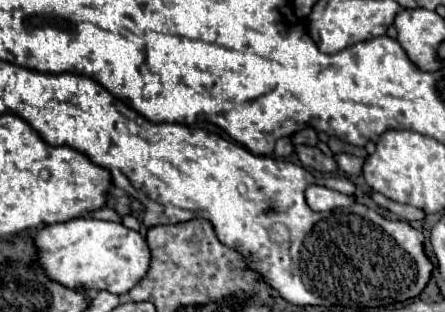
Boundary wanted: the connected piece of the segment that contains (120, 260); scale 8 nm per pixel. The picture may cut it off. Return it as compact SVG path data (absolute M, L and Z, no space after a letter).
M77 217L65 223L55 223L55 225L45 225L33 235L35 241L35 257L33 263L39 263L39 269L55 281L61 283L69 289L75 291L109 291L115 295L125 295L147 275L147 267L151 267L151 249L147 247L147 241L139 231L127 229L123 223L113 223L113 221L99 221L91 217Z

